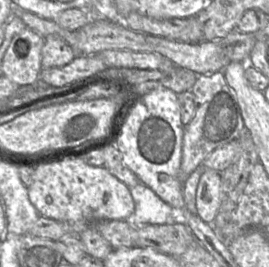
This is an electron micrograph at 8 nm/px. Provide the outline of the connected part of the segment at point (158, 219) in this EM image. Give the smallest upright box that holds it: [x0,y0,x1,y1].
[126,182,182,227]

